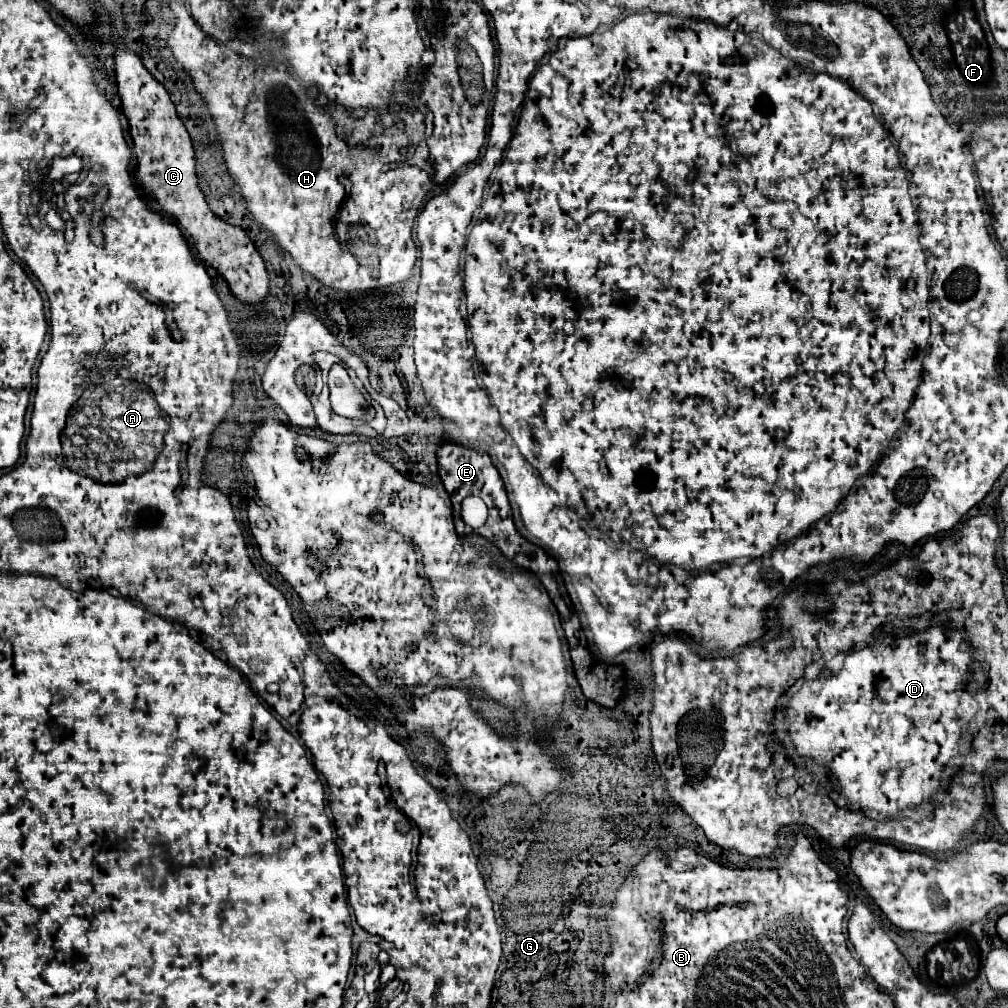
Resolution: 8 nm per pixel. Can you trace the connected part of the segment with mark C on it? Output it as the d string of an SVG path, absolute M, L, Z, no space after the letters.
M121 48L115 58L117 86L123 102L123 114L131 126L131 138L137 154L137 178L141 186L163 206L163 210L177 220L181 230L195 240L197 254L203 262L211 264L227 280L231 292L249 304L259 304L267 296L269 276L253 242L239 226L229 226L219 220L207 206L195 176L195 154L189 132L179 120L175 106L165 88L145 70L141 60Z

